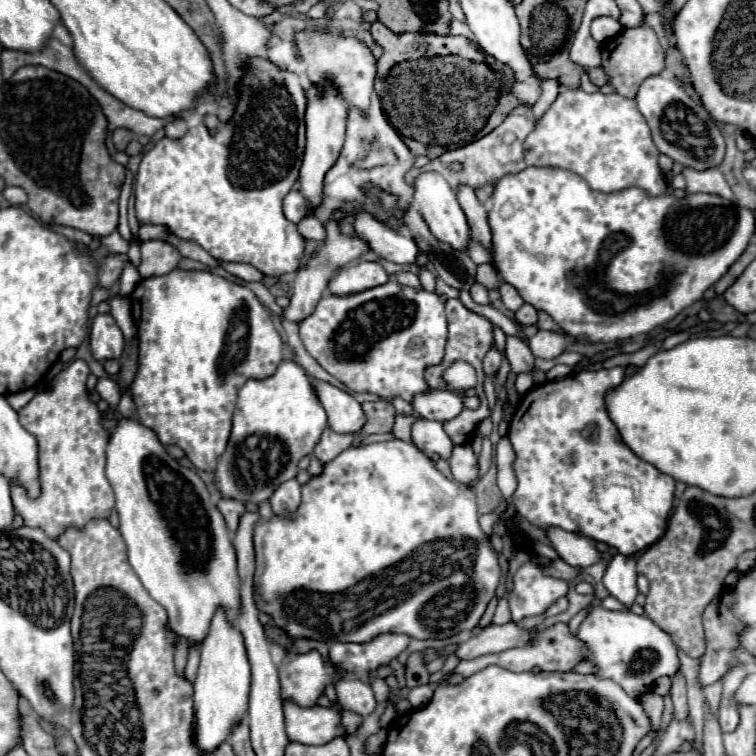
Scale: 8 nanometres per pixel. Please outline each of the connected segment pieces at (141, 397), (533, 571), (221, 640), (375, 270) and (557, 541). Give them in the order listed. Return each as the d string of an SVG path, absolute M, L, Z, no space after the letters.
M174 269L172 273L162 275L162 277L142 279L136 285L136 289L132 291L132 295L130 295L130 307L132 307L132 317L134 317L134 323L136 323L136 329L138 329L138 371L136 371L134 383L130 385L132 399L134 399L136 409L138 409L138 421L144 427L152 429L164 445L178 445L186 453L186 457L190 459L190 463L196 469L212 473L216 463L218 463L218 455L222 455L222 451L226 449L226 443L230 439L232 413L236 409L238 389L248 379L266 379L266 377L274 375L274 371L278 369L278 365L284 359L284 355L282 355L282 339L280 339L274 323L270 321L268 311L264 309L264 305L258 301L258 297L248 287L238 285L238 283L230 283L230 281L210 273L210 271L180 271L180 269Z
M536 561L524 563L514 575L514 591L508 595L512 621L542 615L554 601L568 593L568 583L542 573Z
M218 611L212 619L210 633L202 643L200 669L194 681L194 739L200 755L214 753L228 737L230 731L246 719L250 695L250 663L244 649L240 631L226 619L224 611Z
M356 263L356 265L346 265L336 271L334 279L328 283L328 293L332 295L354 295L378 285L384 285L388 281L388 273L382 269L378 263Z
M548 527L546 537L550 539L550 545L558 553L558 557L572 567L584 569L600 559L600 553L596 551L594 543L588 537L562 531L560 527Z

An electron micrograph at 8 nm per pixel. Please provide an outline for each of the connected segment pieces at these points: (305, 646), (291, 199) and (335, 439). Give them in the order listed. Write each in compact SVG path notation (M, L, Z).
M296 639L294 647L298 653L306 653L306 651L318 651L324 659L328 657L328 647L322 641L312 641L312 639Z
M292 189L284 197L284 215L288 221L300 223L304 217L310 217L314 213L316 213L316 209L306 201L306 197L298 189Z
M330 427L322 433L318 445L314 447L314 455L322 461L322 463L328 463L332 461L338 453L342 453L344 449L348 449L354 441L354 435L352 433L346 433L346 435L340 435L340 433L334 433Z

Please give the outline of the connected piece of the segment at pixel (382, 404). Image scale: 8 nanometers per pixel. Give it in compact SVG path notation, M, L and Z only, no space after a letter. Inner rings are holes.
M384 399L366 401L362 403L362 409L366 411L366 435L392 431L396 409L390 401L384 401Z

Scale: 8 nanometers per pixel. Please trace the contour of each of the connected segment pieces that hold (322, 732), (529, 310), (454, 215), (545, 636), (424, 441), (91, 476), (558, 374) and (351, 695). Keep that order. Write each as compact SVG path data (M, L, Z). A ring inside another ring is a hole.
M286 701L286 733L290 741L304 745L324 745L336 737L346 737L342 729L342 711L334 707L298 707Z
M524 303L518 311L516 311L516 321L520 323L520 325L536 325L536 321L538 321L538 311L532 307L532 305L528 305L528 303Z
M424 171L414 179L412 187L414 187L414 205L422 213L424 221L428 223L434 237L452 245L454 249L464 251L466 243L470 239L470 227L466 227L466 215L456 199L454 189L446 183L446 179L442 179L442 175L438 175L436 171Z
M556 623L552 627L546 627L538 633L538 641L534 645L528 645L528 647L516 647L516 649L508 649L508 651L502 651L502 653L492 653L492 655L482 655L482 657L476 657L476 659L470 659L470 661L460 661L458 667L460 671L454 669L454 673L460 673L464 677L470 677L478 671L482 671L484 667L488 665L498 665L498 667L504 667L508 671L514 671L514 673L520 673L520 671L532 671L534 667L540 667L542 671L572 671L582 659L586 657L586 647L584 643L570 635L568 631L568 625L564 623Z
M416 419L412 425L412 441L428 455L436 455L442 459L448 459L454 449L454 443L444 433L440 421Z
M74 359L54 377L54 383L46 391L36 393L32 401L18 411L22 427L38 439L40 495L30 499L26 489L18 487L18 483L10 483L10 495L24 525L42 529L50 539L58 539L58 535L70 527L82 529L90 519L108 519L114 509L114 493L104 475L110 429L104 429L102 413L88 397L88 373L86 361Z
M556 365L556 367L553 367L546 373L546 377L548 381L558 381L558 379L568 377L572 371L574 371L574 369L568 367L568 365Z
M342 677L336 683L336 693L338 693L338 705L346 711L354 711L362 717L370 715L376 707L376 699L372 693L372 687L360 679L350 679Z

